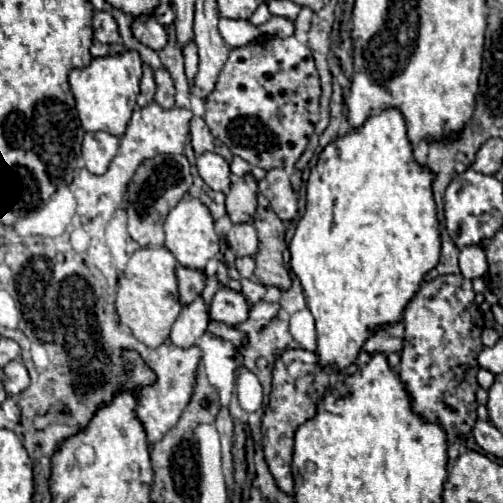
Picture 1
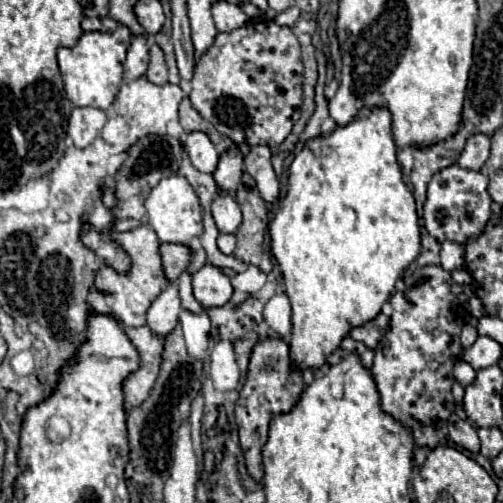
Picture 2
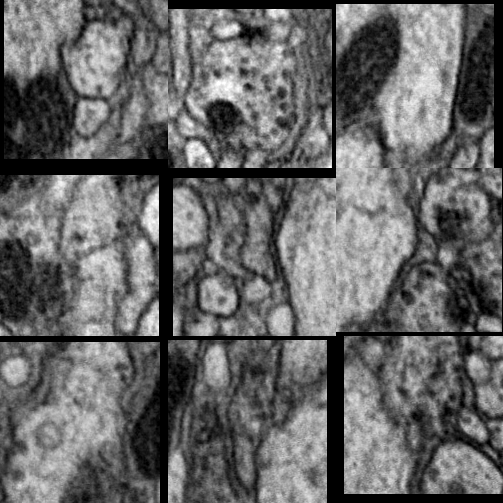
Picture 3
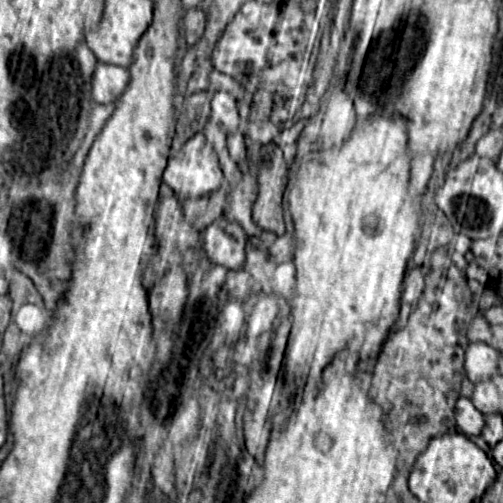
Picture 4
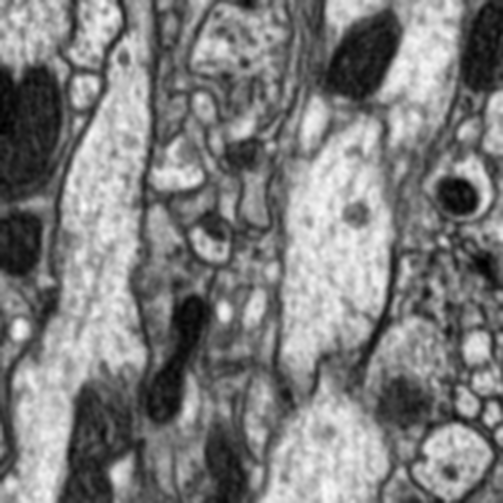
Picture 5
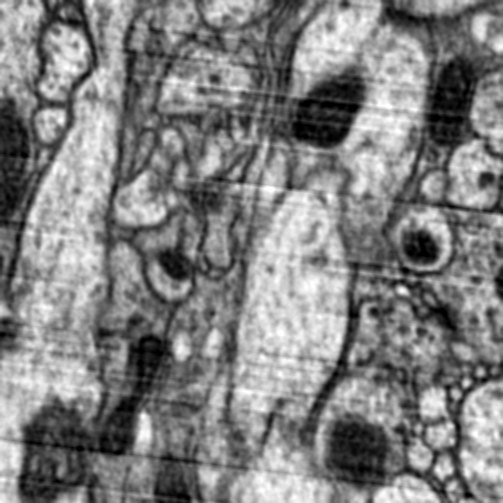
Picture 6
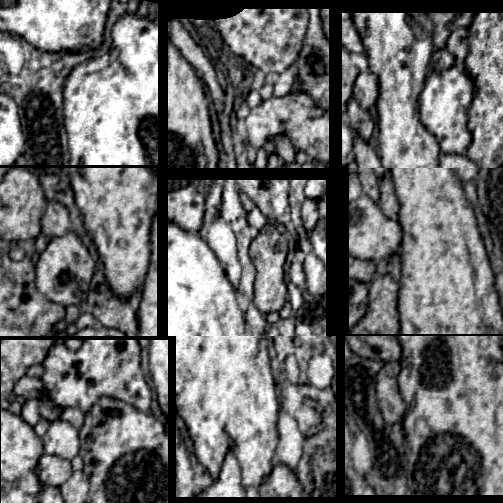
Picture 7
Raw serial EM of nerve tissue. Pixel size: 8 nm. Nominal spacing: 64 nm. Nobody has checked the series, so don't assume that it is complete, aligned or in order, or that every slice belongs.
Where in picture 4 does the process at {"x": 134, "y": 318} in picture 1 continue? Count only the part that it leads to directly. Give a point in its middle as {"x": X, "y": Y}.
{"x": 179, "y": 248}

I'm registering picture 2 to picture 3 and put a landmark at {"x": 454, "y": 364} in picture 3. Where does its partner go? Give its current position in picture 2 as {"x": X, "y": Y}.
{"x": 445, "y": 373}

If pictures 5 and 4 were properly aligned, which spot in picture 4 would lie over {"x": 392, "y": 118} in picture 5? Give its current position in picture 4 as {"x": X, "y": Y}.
{"x": 414, "y": 130}

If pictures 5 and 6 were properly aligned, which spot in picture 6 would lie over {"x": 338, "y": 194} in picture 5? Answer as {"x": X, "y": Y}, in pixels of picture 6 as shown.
{"x": 299, "y": 239}

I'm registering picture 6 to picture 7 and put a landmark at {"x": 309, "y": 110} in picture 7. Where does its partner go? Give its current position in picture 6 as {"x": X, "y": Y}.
{"x": 187, "y": 67}

